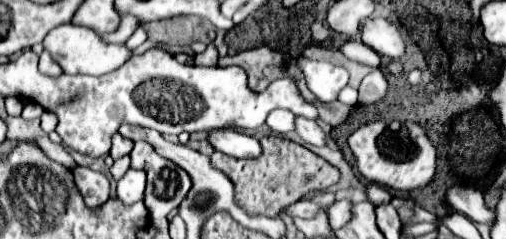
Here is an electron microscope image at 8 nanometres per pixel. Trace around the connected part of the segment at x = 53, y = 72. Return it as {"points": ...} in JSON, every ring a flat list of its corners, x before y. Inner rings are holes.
{"points":[[45,51,41,53,41,61,39,61,39,69,41,69,41,73,45,73,45,75,51,75,51,77,57,77,57,75,61,75,63,71,61,71,61,67,51,59,51,55,47,55]]}

